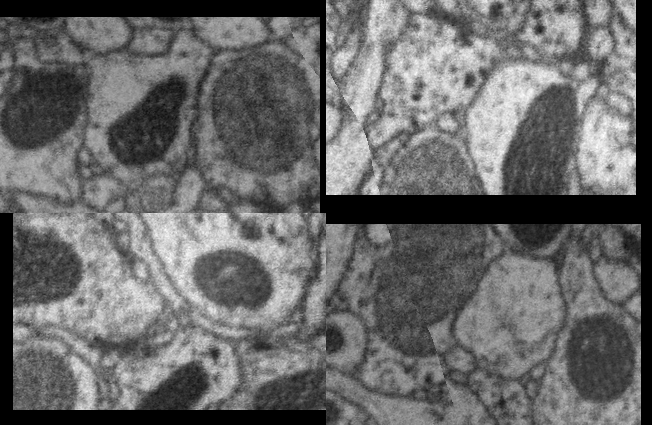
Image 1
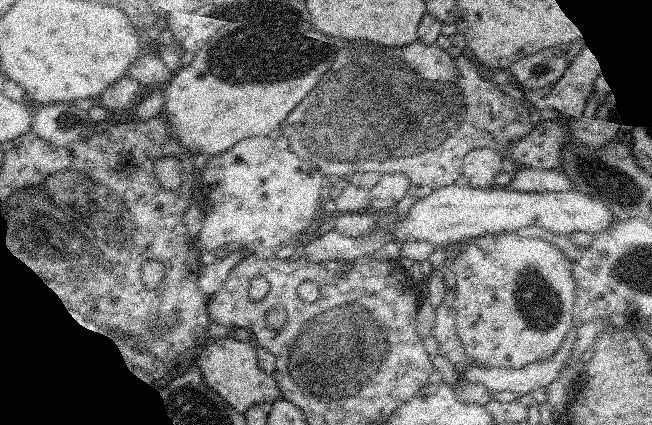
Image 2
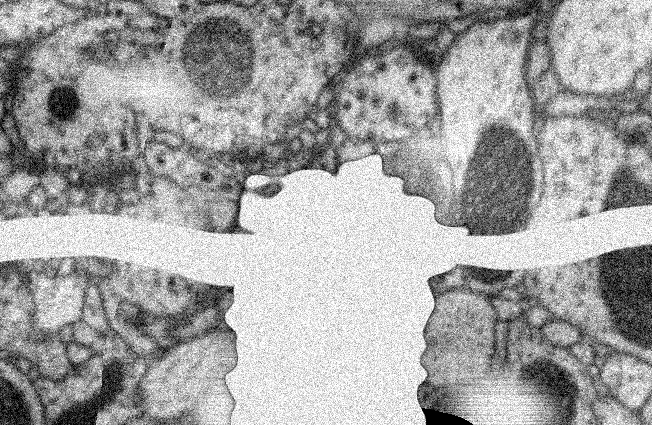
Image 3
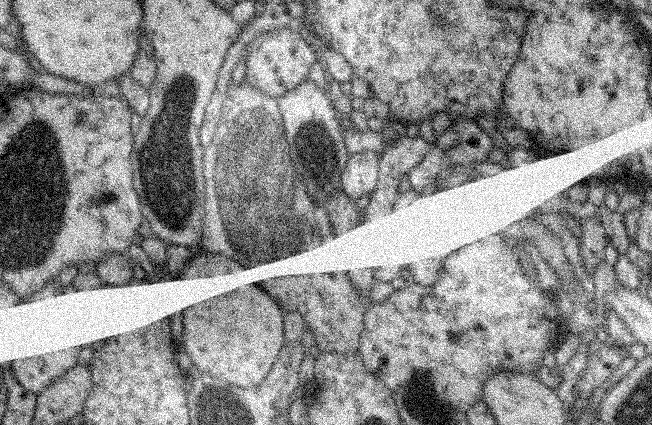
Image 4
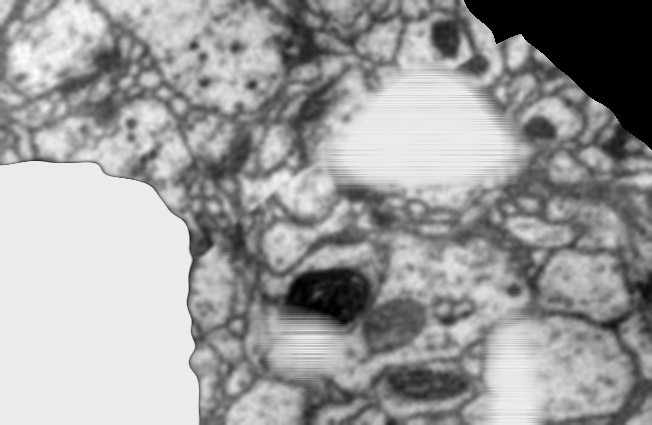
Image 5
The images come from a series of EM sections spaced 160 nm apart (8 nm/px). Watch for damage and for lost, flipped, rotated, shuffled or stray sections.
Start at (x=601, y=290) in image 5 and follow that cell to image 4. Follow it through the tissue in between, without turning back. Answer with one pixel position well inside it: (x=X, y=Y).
(x=190, y=38)

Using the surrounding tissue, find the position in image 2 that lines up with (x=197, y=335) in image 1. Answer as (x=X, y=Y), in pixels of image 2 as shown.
(x=607, y=292)

